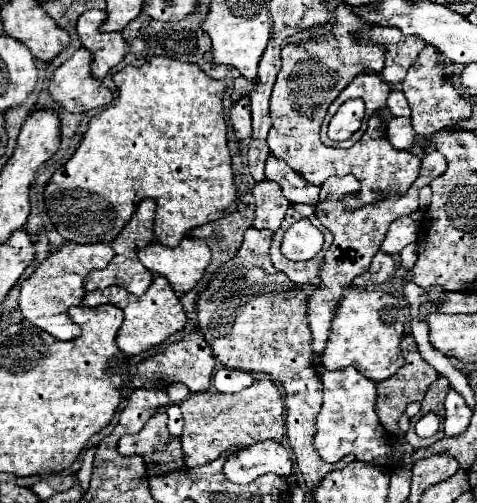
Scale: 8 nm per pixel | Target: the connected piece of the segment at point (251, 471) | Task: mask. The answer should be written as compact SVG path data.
M265 440L235 450L225 460L223 472L225 478L235 484L249 484L269 472L289 476L293 472L293 456L285 446L273 440Z

